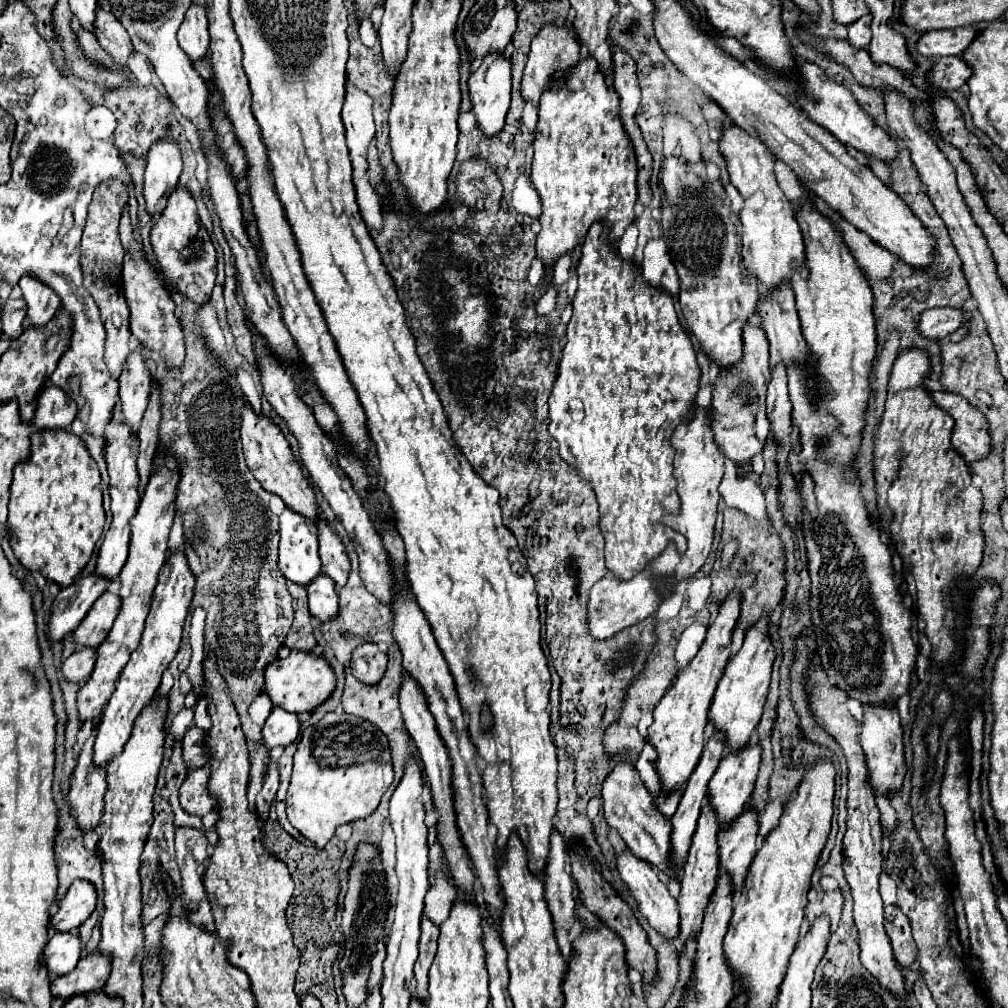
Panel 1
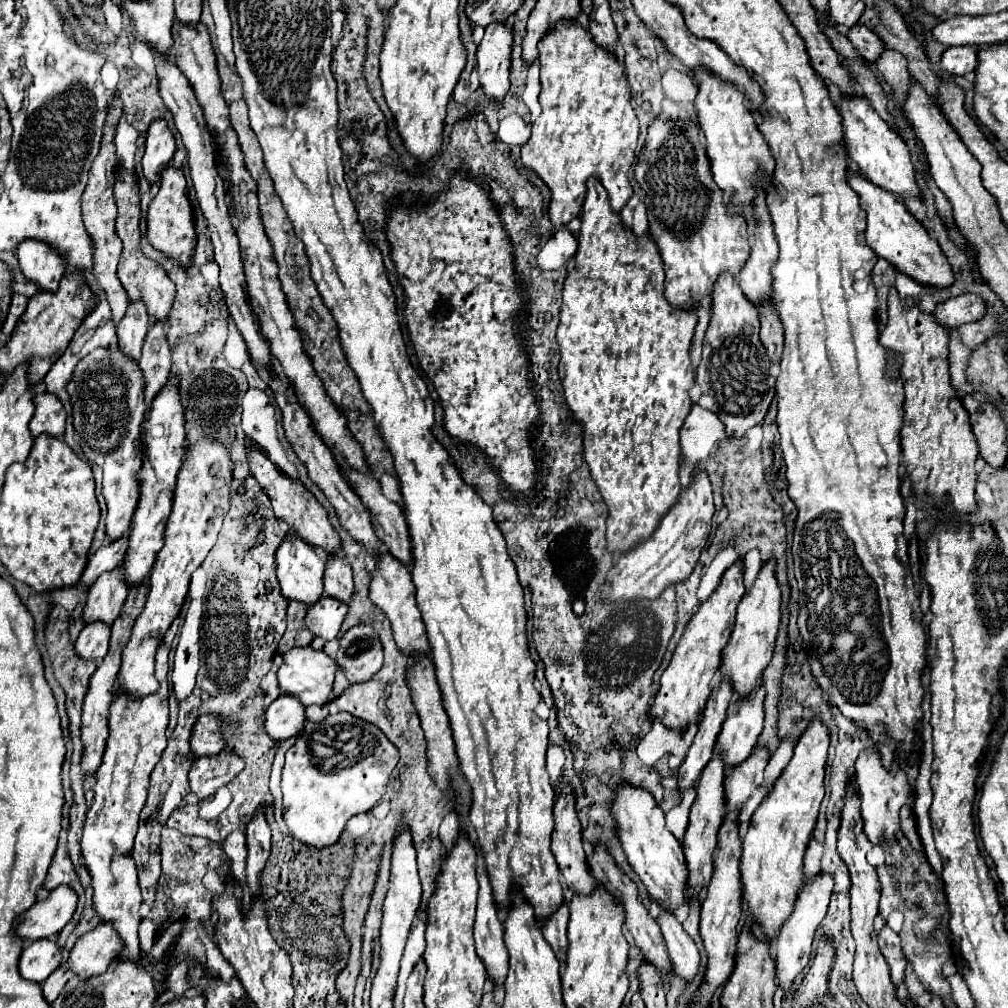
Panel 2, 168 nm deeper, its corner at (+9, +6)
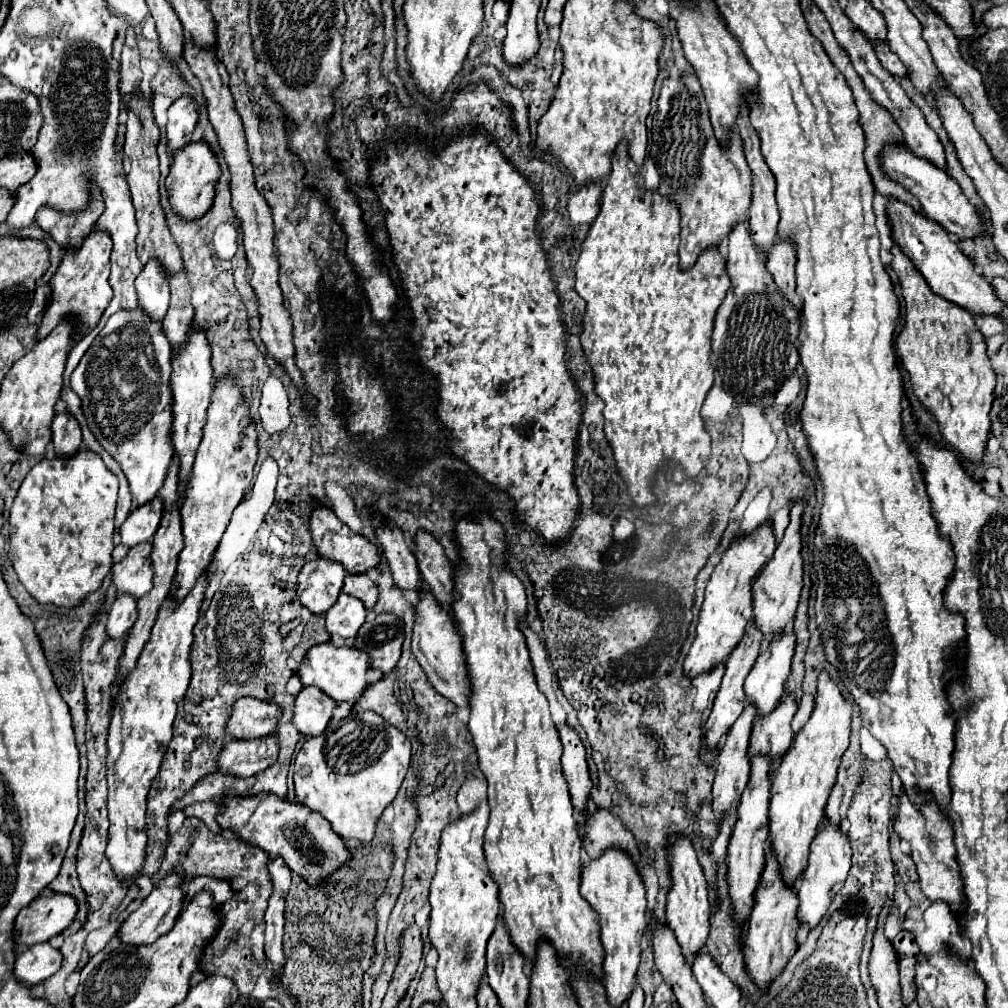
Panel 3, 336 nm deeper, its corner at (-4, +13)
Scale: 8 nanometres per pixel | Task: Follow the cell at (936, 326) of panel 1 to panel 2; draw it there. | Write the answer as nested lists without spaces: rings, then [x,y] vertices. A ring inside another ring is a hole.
[[[965,293],[959,297],[947,299],[947,303],[941,303],[933,315],[941,325],[955,329],[959,325],[979,321],[985,315],[985,311],[987,311],[987,303],[983,301],[981,295]]]

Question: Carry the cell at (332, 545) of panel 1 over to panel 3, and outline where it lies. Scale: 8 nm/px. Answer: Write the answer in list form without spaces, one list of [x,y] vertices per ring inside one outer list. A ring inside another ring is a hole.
[[[346,574],[342,592],[348,592],[350,596],[356,596],[364,602],[364,606],[370,610],[378,600],[378,588],[366,574]]]

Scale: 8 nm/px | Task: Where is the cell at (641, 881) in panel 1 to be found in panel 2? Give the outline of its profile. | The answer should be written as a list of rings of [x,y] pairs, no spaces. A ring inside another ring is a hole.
[[[661,909],[657,921],[661,925],[661,931],[663,931],[667,949],[669,949],[669,957],[673,961],[673,971],[685,983],[691,983],[691,979],[697,975],[699,963],[701,963],[699,949],[695,947],[693,939],[685,933],[681,923],[675,919],[675,915],[671,915],[669,911]]]

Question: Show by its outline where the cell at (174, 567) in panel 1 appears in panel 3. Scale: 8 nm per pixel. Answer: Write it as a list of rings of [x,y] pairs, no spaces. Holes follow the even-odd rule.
[[[226,378],[224,382],[218,382],[212,392],[212,402],[206,414],[206,426],[202,430],[202,442],[196,452],[186,498],[180,508],[184,548],[178,554],[178,566],[172,580],[174,600],[184,600],[184,596],[192,590],[196,580],[208,568],[210,558],[232,518],[234,508],[242,502],[252,482],[256,458],[256,428],[248,414],[248,406],[244,404],[236,382],[232,382],[232,378]]]

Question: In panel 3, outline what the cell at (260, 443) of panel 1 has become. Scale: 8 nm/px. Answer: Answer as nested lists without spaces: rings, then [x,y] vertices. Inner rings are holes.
[[[318,504],[312,508],[312,512],[310,512],[310,534],[312,534],[312,542],[318,550],[318,554],[324,558],[340,562],[346,568],[346,572],[360,574],[360,572],[366,572],[368,568],[374,568],[378,564],[378,548],[372,542],[368,542],[364,536],[350,530],[344,522],[340,522],[328,506]]]

